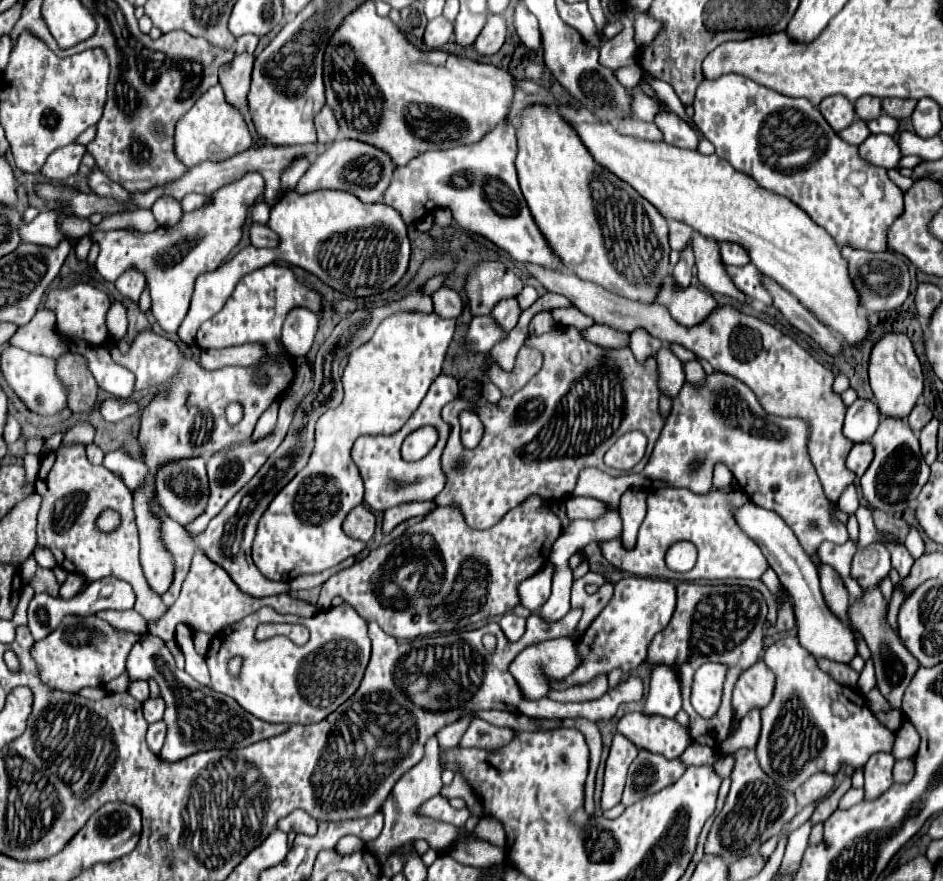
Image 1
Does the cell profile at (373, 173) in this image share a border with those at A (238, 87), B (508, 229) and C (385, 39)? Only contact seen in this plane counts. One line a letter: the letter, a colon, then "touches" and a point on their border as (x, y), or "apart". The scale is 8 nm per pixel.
A: apart
B: touches (388, 185)
C: touches (372, 147)

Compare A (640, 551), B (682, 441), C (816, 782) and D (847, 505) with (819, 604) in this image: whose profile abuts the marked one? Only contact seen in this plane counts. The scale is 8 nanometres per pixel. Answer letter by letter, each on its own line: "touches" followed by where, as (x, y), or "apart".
A: touches (747, 534)
B: touches (787, 526)
C: apart
D: apart

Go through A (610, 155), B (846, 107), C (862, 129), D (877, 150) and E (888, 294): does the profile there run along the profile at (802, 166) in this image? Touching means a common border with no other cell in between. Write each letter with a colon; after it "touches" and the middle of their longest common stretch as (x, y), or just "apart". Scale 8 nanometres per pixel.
A: touches (780, 197)
B: touches (827, 120)
C: touches (846, 140)
D: touches (868, 160)
E: touches (864, 247)

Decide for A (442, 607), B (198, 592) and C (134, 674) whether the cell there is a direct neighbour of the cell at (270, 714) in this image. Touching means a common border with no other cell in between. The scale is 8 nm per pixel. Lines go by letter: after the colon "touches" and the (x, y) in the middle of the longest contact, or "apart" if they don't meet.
A: touches (356, 611)
B: touches (272, 609)
C: touches (245, 709)

